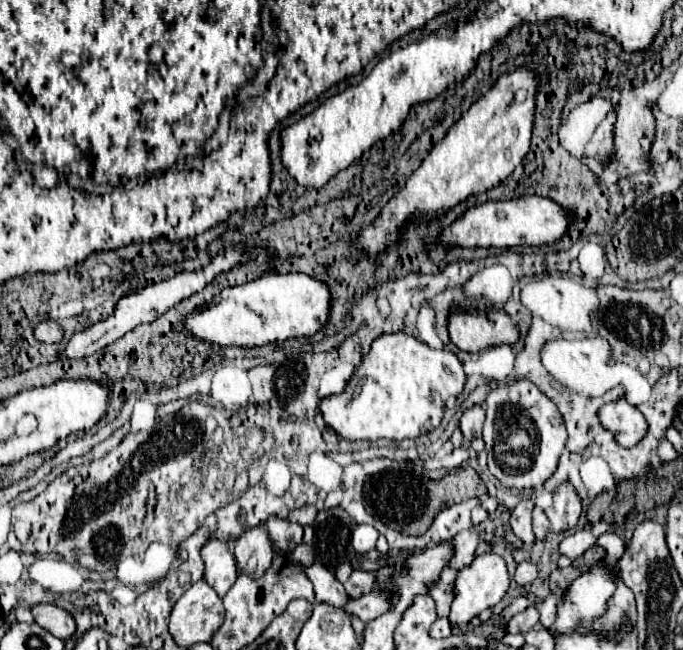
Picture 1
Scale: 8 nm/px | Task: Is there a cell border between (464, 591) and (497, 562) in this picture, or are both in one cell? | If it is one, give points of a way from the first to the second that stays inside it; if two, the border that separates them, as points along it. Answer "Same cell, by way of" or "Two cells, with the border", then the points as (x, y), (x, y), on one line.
Same cell, by way of (485, 585)

